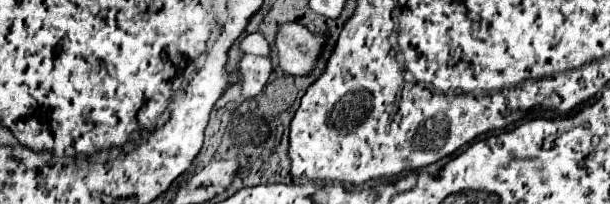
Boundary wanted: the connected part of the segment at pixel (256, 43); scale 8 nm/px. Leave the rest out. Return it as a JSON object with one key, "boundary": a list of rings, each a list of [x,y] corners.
{"boundary":[[[251,33],[247,37],[243,37],[243,41],[239,43],[239,49],[243,53],[253,53],[253,55],[269,55],[269,43],[263,39],[261,33]]]}

